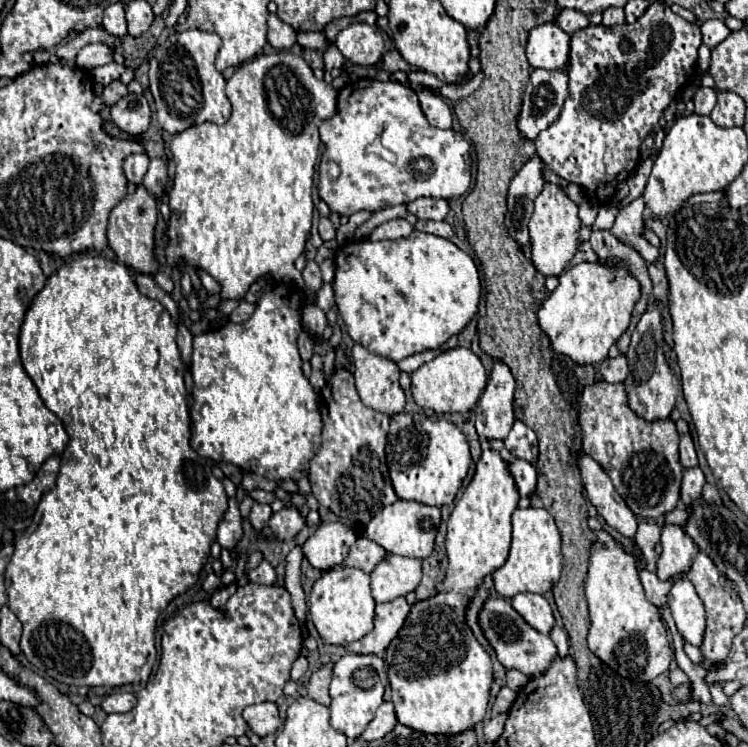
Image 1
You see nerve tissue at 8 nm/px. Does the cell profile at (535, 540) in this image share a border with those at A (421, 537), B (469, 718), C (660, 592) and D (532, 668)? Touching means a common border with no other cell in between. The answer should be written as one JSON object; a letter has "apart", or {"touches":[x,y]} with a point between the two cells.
{"A":"apart","B":{"touches":[510,541]},"C":"apart","D":{"touches":[503,597]}}

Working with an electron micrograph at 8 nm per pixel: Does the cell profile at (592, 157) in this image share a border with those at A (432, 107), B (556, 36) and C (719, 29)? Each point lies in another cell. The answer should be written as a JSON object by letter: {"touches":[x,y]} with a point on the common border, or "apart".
{"A":"apart","B":{"touches":[568,52]},"C":{"touches":[701,32]}}

